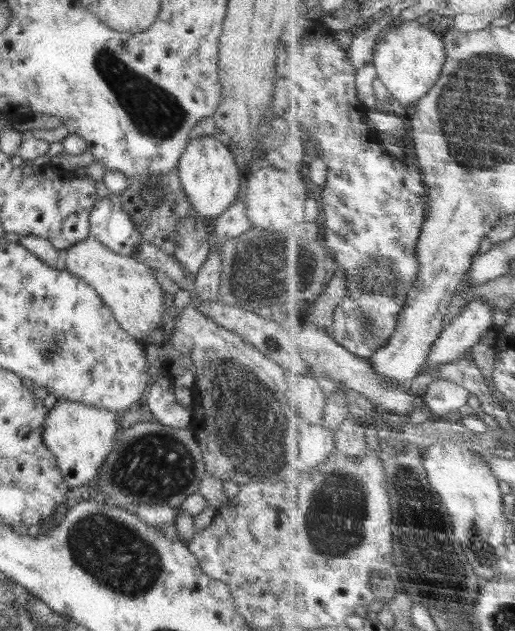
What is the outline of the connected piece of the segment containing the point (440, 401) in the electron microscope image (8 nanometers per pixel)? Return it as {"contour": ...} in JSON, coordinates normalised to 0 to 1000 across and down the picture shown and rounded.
{"contour":[[[852,602],[833,612],[821,632],[835,643],[839,655],[845,655],[847,662],[864,662],[870,655],[891,653],[891,648],[911,642],[917,624],[911,615],[882,604]]]}

